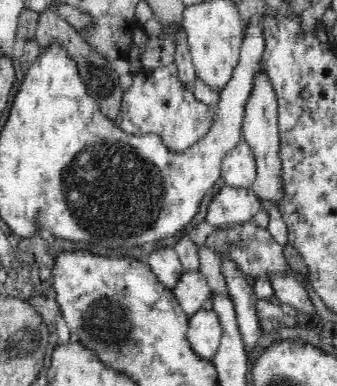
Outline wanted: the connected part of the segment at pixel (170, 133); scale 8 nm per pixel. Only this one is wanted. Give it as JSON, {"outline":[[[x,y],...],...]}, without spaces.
{"outline":[[[174,63],[170,67],[138,70],[133,84],[124,92],[121,111],[114,121],[130,134],[158,134],[173,152],[182,153],[193,147],[210,132],[213,107],[194,98],[192,91],[182,86]]]}

